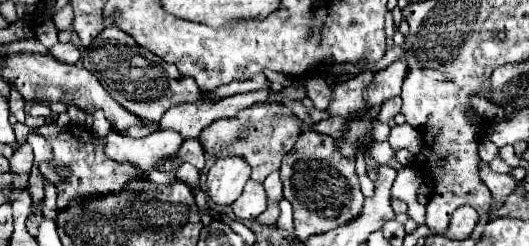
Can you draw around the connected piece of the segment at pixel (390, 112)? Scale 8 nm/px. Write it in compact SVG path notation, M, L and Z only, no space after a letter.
M397 96L397 98L389 98L387 102L381 104L381 112L379 112L377 120L379 120L381 124L387 124L387 122L391 122L399 112L401 112L401 98L399 98L399 96Z

